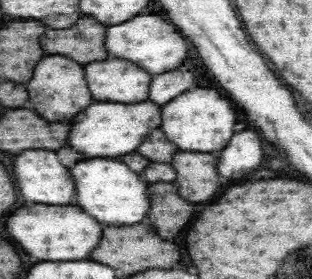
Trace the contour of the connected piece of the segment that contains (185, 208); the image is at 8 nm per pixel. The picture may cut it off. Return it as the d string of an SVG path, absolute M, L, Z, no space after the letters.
M159 182L148 186L153 186L153 214L149 214L151 224L157 226L157 234L165 234L169 240L177 238L189 224L195 204L183 200L173 184Z

